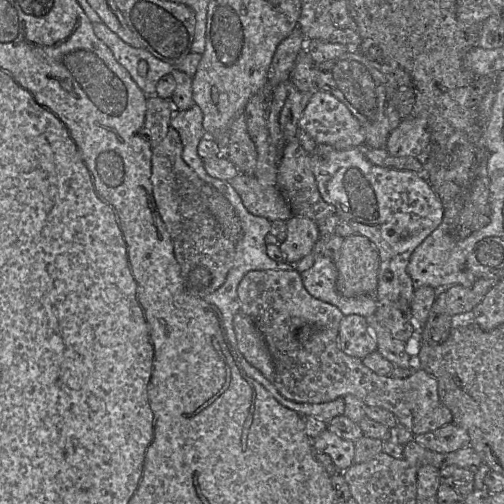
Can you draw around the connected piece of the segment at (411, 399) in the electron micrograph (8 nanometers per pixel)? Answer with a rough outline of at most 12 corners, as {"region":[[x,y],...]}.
{"region":[[297,270],[249,271],[286,399],[353,395],[415,435],[453,423],[423,369],[381,376],[338,346],[343,313]]}

